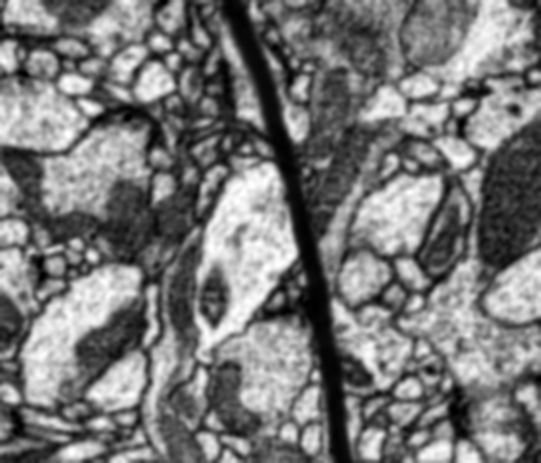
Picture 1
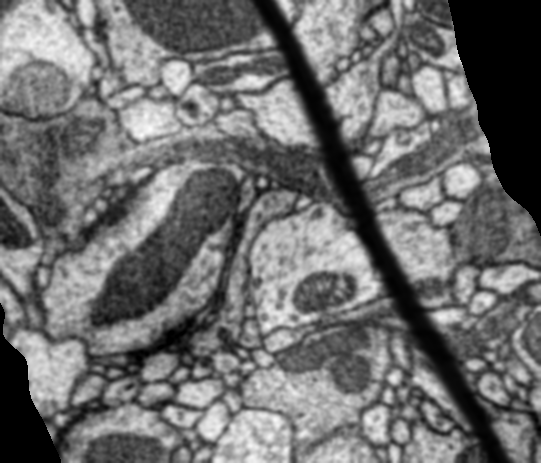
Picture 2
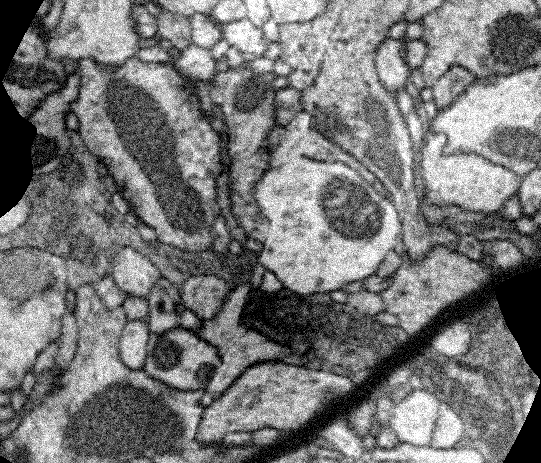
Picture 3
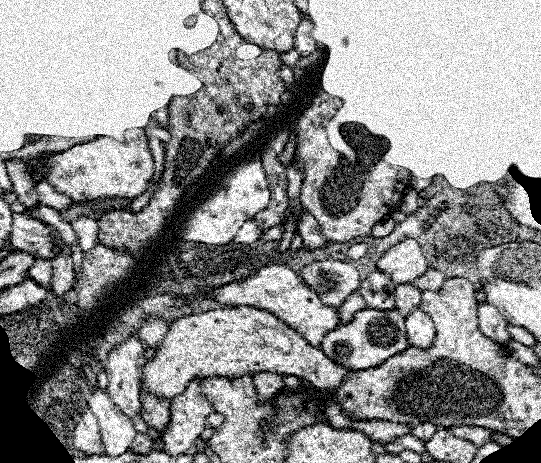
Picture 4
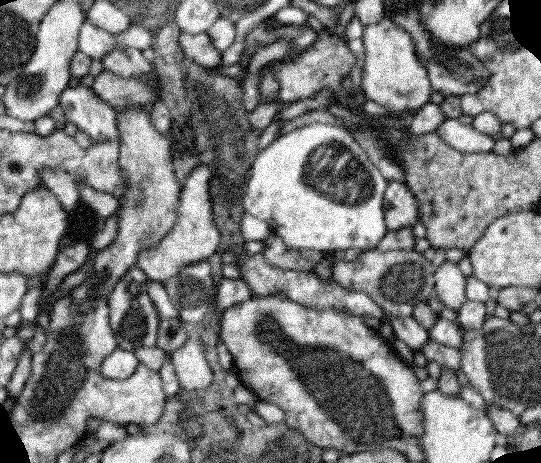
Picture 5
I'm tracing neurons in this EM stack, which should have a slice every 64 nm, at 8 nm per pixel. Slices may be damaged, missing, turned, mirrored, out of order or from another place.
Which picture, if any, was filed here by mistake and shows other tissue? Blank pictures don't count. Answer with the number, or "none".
none

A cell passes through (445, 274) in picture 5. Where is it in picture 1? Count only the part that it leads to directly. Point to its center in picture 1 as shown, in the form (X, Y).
(157, 83)

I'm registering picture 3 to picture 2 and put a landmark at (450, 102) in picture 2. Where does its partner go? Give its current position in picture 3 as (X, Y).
(434, 416)

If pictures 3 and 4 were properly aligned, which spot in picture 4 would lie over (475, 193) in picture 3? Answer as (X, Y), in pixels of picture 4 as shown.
(82, 181)

